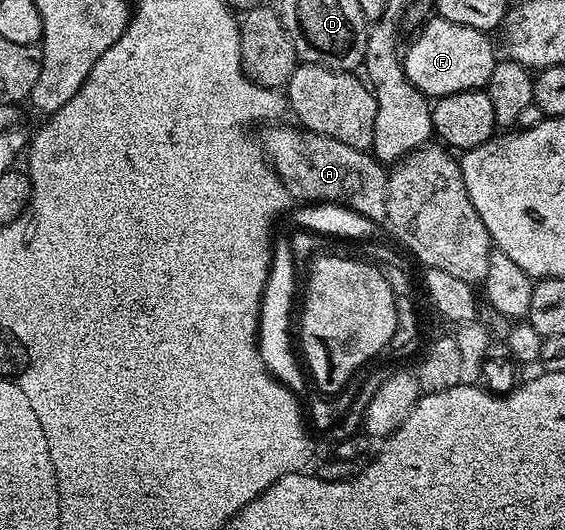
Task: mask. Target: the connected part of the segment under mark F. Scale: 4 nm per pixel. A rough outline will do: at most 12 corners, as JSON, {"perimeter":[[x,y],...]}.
{"perimeter":[[433,18],[402,51],[433,100],[487,88],[498,54],[485,32]]}

